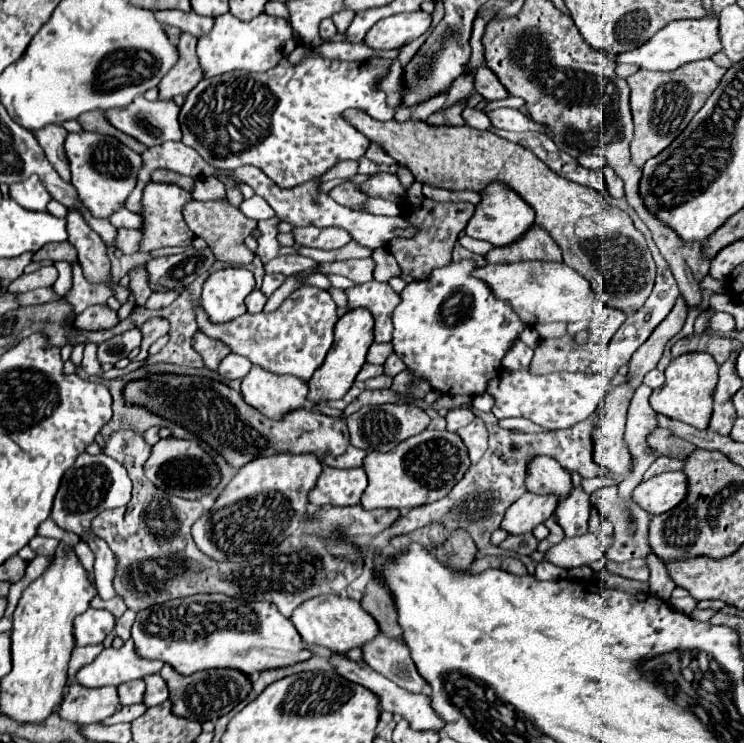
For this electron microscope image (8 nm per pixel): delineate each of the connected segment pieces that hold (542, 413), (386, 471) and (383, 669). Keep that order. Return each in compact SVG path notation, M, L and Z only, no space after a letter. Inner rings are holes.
M502 371L498 379L492 379L488 383L488 393L494 395L496 399L492 413L498 419L528 417L550 431L568 429L588 419L598 409L600 401L606 395L606 389L608 389L608 379L594 373L550 373L550 375L532 377L530 371L516 371L516 373Z
M422 431L388 453L374 451L364 459L364 471L368 475L368 487L360 505L364 509L394 507L412 509L448 495L448 491L464 477L470 467L470 459L462 439L448 431Z
M380 634L362 649L364 661L402 689L410 693L422 693L428 687L424 677L420 677L416 663L410 657L410 649L408 645L404 645L404 641Z

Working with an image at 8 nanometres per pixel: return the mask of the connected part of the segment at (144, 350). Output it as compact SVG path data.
M152 317L142 325L142 345L140 345L140 353L136 357L136 361L146 359L148 357L148 349L150 345L168 333L168 321L164 321L164 317Z

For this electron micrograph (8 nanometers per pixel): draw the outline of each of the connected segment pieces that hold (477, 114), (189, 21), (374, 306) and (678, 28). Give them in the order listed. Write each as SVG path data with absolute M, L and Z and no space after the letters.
M464 107L462 117L464 117L466 125L470 125L470 127L474 127L474 129L488 129L488 127L490 127L488 117L486 117L480 109L470 109L470 107Z
M156 11L154 15L156 15L156 19L160 23L174 25L182 33L190 33L194 37L202 37L214 25L212 17L202 17L202 15L194 13L194 11L188 11L188 13L184 13L184 11Z
M368 281L362 285L354 285L346 289L348 309L364 307L370 309L376 321L376 341L392 341L392 311L400 303L400 295L388 285L380 281Z
M716 17L686 19L686 21L668 23L656 35L652 35L642 47L616 55L616 63L630 63L640 69L652 69L652 71L674 71L690 61L708 59L710 55L714 55L720 49L722 49L722 45L720 45L720 37L718 37L718 19Z

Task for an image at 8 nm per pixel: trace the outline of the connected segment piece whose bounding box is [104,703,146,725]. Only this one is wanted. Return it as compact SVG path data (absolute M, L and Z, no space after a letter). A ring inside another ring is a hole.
M130 705L130 707L122 707L118 713L114 713L112 717L108 717L104 723L108 723L108 725L114 725L114 723L122 723L122 721L134 721L134 719L138 719L142 713L146 711L146 705Z

